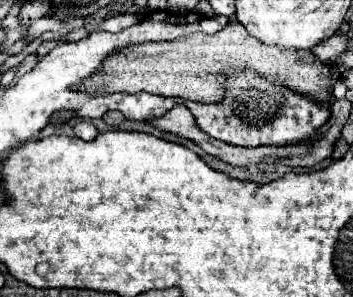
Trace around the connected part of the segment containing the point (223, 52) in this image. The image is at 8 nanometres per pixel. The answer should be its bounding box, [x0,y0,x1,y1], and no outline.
[79,16,331,104]

